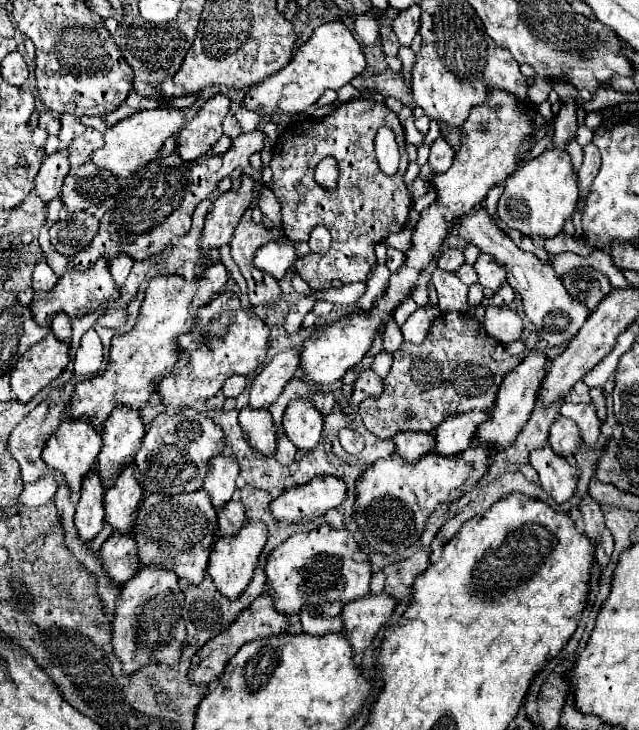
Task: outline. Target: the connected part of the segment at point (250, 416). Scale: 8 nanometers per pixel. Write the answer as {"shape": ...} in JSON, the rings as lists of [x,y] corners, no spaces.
{"shape":[[[243,407],[239,413],[239,425],[245,433],[245,441],[263,457],[273,457],[277,447],[277,431],[267,409]]]}

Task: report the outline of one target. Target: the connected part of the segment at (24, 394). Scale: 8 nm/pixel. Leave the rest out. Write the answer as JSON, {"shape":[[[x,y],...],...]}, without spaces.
{"shape":[[[49,333],[43,341],[33,345],[11,371],[11,389],[21,403],[27,403],[43,387],[47,387],[69,363],[69,345],[57,341]]]}

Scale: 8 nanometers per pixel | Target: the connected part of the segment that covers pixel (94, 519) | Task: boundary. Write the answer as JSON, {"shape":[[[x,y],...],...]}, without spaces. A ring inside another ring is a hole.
{"shape":[[[89,471],[83,479],[81,499],[77,503],[77,513],[75,513],[77,533],[85,543],[91,543],[103,527],[103,515],[105,515],[103,493],[105,489],[101,487],[99,475],[95,471]]]}

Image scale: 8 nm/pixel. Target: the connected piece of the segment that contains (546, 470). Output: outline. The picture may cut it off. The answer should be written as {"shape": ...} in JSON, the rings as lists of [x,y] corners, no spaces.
{"shape":[[[543,447],[533,451],[529,455],[529,461],[539,473],[541,487],[555,499],[555,503],[565,503],[575,495],[579,469],[565,457],[553,453],[551,447]]]}

